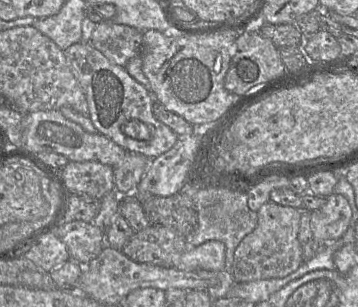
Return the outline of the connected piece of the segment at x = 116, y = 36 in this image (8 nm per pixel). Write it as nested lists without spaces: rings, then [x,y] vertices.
[[[102,21],[95,25],[91,33],[91,45],[107,59],[123,68],[142,53],[143,32],[138,29]]]

